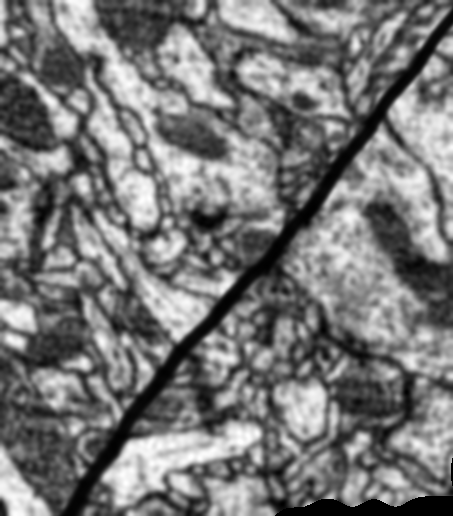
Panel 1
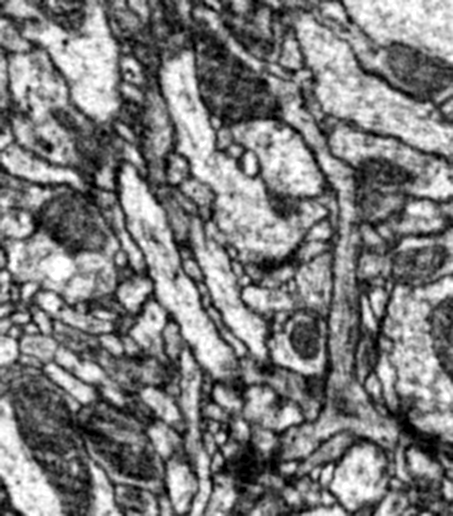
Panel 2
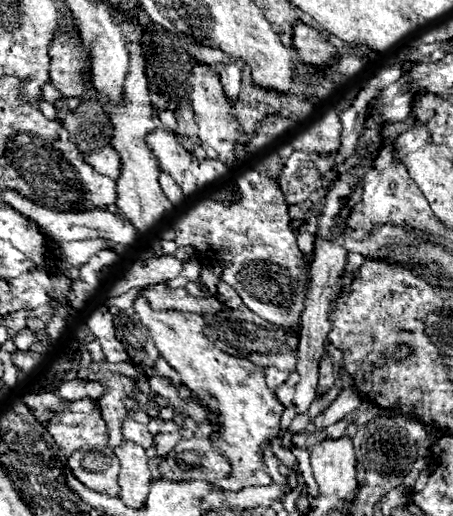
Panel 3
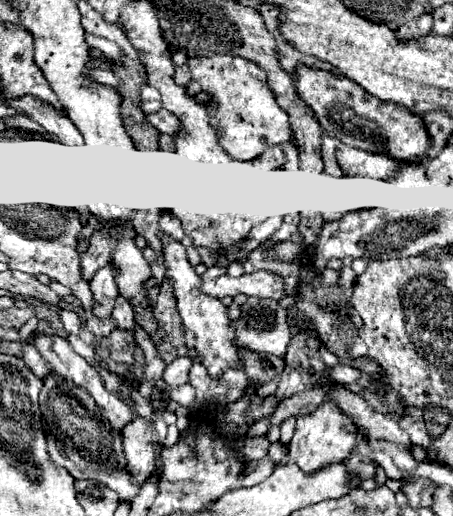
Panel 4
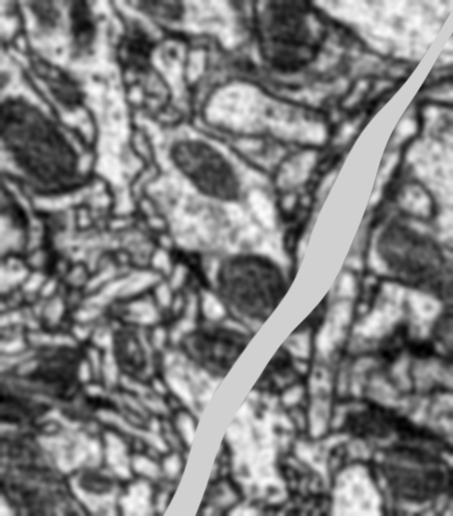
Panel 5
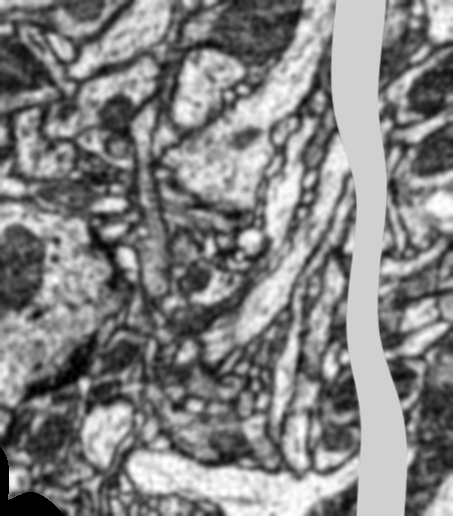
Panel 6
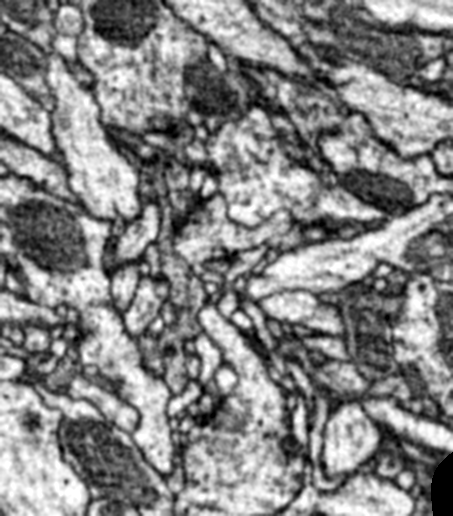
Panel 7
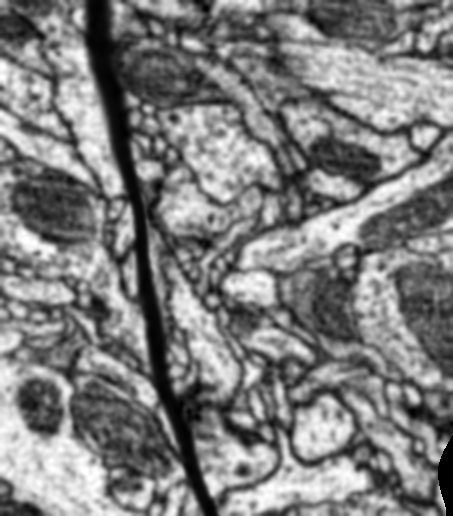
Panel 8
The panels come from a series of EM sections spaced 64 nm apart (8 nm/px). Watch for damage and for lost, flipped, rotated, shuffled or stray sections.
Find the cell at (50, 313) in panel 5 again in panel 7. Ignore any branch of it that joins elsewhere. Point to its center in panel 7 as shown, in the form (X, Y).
(138, 236)

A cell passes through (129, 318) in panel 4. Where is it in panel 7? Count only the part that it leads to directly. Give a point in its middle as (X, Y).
(146, 306)

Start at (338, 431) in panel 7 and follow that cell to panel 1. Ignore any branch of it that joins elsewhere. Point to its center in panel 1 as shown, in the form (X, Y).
(303, 404)

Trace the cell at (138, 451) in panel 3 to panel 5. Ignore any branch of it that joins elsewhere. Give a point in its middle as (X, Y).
(137, 499)

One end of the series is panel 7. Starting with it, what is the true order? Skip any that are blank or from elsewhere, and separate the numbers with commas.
7, 8, 4, 2, 6, 1, 3, 5

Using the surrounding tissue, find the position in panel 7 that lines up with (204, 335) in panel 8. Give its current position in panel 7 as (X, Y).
(232, 351)

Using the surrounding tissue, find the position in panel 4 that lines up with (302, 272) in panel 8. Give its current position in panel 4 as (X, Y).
(318, 274)

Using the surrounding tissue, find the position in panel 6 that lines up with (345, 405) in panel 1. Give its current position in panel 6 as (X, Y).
(67, 444)

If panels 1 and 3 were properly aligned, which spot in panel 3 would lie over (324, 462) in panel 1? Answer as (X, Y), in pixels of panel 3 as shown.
(351, 515)

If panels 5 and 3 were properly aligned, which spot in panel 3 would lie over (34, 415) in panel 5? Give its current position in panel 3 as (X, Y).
(35, 399)

